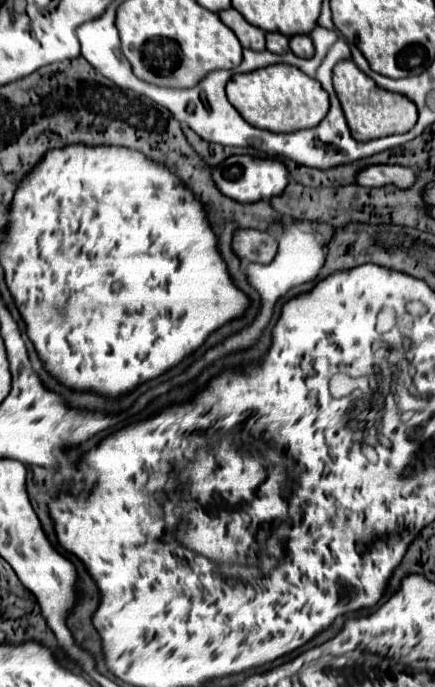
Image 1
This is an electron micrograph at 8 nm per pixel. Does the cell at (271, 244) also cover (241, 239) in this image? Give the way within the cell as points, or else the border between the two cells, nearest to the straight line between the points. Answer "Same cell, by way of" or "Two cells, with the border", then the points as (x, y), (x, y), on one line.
Same cell, by way of (257, 237)

